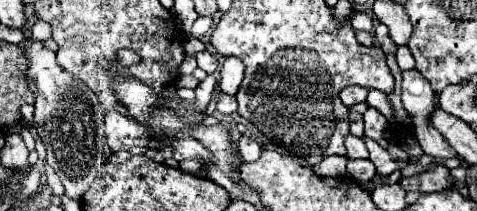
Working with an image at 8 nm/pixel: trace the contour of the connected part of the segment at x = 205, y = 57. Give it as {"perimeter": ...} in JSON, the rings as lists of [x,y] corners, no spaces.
{"perimeter":[[[201,51],[201,53],[197,53],[197,55],[195,55],[195,59],[197,59],[197,67],[199,67],[199,69],[203,69],[205,73],[215,73],[215,71],[217,71],[217,67],[219,67],[217,57],[215,57],[215,55],[211,55],[209,51]]]}

